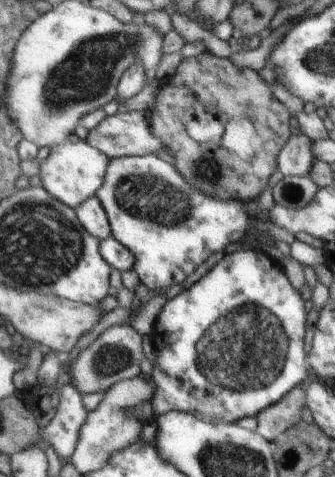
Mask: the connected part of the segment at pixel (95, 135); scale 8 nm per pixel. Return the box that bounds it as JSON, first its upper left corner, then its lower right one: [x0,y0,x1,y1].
[87,111,163,160]

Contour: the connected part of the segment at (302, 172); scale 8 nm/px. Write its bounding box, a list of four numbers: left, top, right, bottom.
[277,132,317,176]

